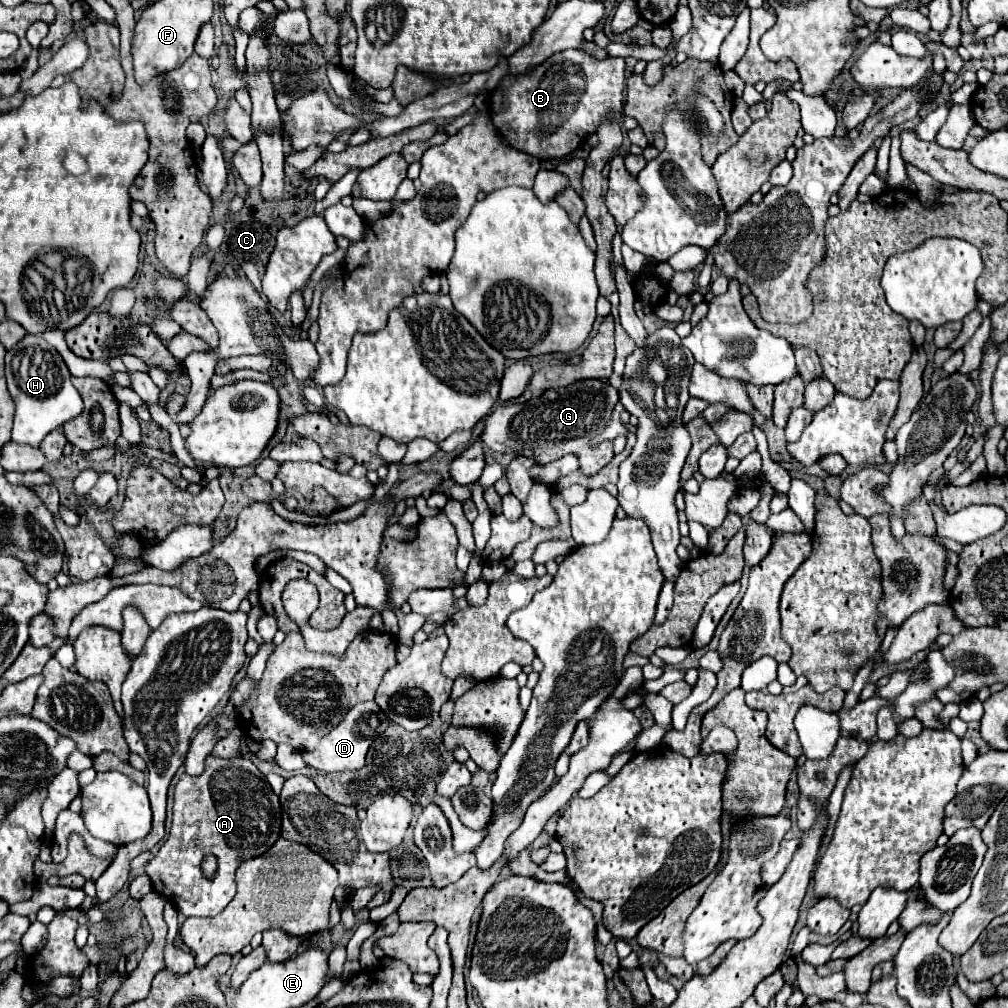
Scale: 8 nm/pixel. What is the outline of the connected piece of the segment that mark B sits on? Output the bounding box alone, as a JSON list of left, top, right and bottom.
[492,51,624,161]

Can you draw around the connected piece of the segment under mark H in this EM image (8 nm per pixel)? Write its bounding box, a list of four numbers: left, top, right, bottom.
[6,335,84,447]

